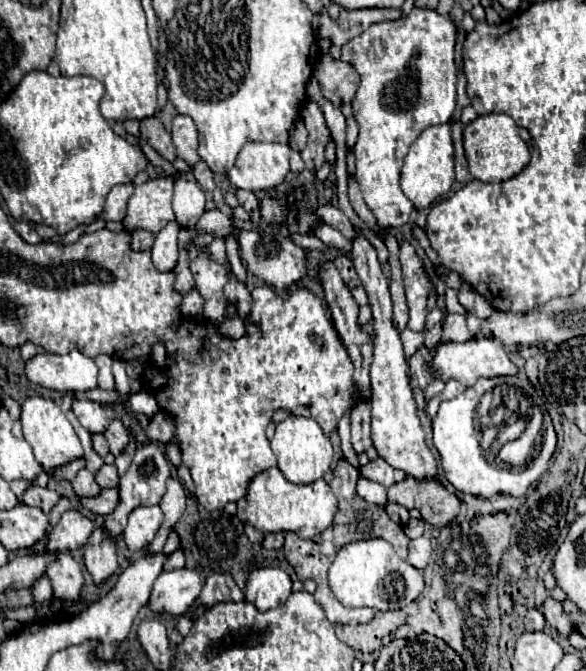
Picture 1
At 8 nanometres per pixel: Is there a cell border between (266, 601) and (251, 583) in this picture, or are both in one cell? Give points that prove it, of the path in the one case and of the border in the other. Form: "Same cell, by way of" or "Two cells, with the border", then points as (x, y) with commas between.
Same cell, by way of (269, 590)

